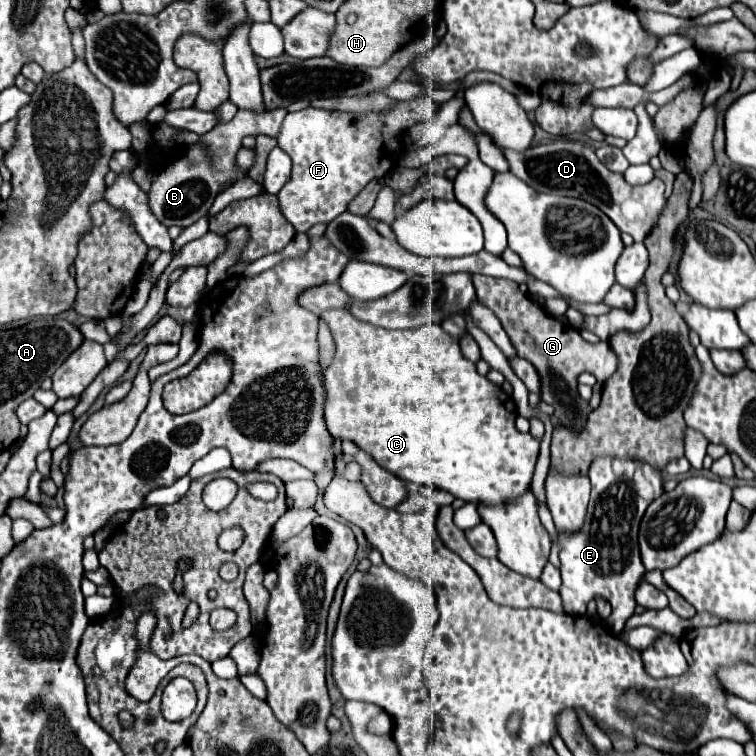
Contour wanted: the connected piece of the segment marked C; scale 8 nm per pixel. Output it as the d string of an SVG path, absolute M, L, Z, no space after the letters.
M333 309L333 311L325 311L321 315L335 339L337 345L337 353L333 363L327 367L325 371L325 383L327 383L327 409L325 409L325 421L327 421L327 429L331 431L333 437L337 437L339 441L343 439L351 439L355 441L363 451L367 451L381 467L385 467L387 471L391 471L393 475L397 475L403 481L415 483L415 485L427 485L427 487L435 487L435 489L445 489L451 495L463 499L463 501L475 501L479 505L505 505L511 503L519 497L523 497L529 487L531 487L531 479L533 479L533 471L535 471L535 463L539 457L539 441L531 435L531 433L519 433L515 429L515 417L517 417L517 409L515 409L515 401L511 395L507 395L501 387L493 385L491 381L487 381L487 377L481 377L475 369L475 365L467 359L463 359L459 343L455 339L451 339L441 325L435 323L427 323L427 327L415 329L415 331L391 331L391 329L379 329L375 325L363 323L359 319L355 319L347 309Z

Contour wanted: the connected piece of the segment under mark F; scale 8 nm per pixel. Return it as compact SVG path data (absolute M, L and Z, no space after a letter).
M429 95L401 101L377 117L329 113L313 107L289 113L277 137L279 147L293 159L291 179L277 195L285 219L301 233L317 223L335 219L369 181L381 179L397 165L401 133L415 123L431 121L435 113L437 105Z

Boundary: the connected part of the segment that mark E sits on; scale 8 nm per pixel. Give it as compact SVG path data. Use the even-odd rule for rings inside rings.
M607 455L597 457L591 463L589 473L593 489L583 527L577 531L557 531L563 577L563 587L559 593L563 595L563 603L567 603L569 615L583 615L585 605L595 597L607 599L613 607L613 613L607 619L607 627L611 627L615 633L621 633L625 621L635 613L637 603L645 609L669 607L667 595L651 583L643 581L647 569L641 563L637 543L639 523L647 505L665 493L663 473L639 459L617 459Z

